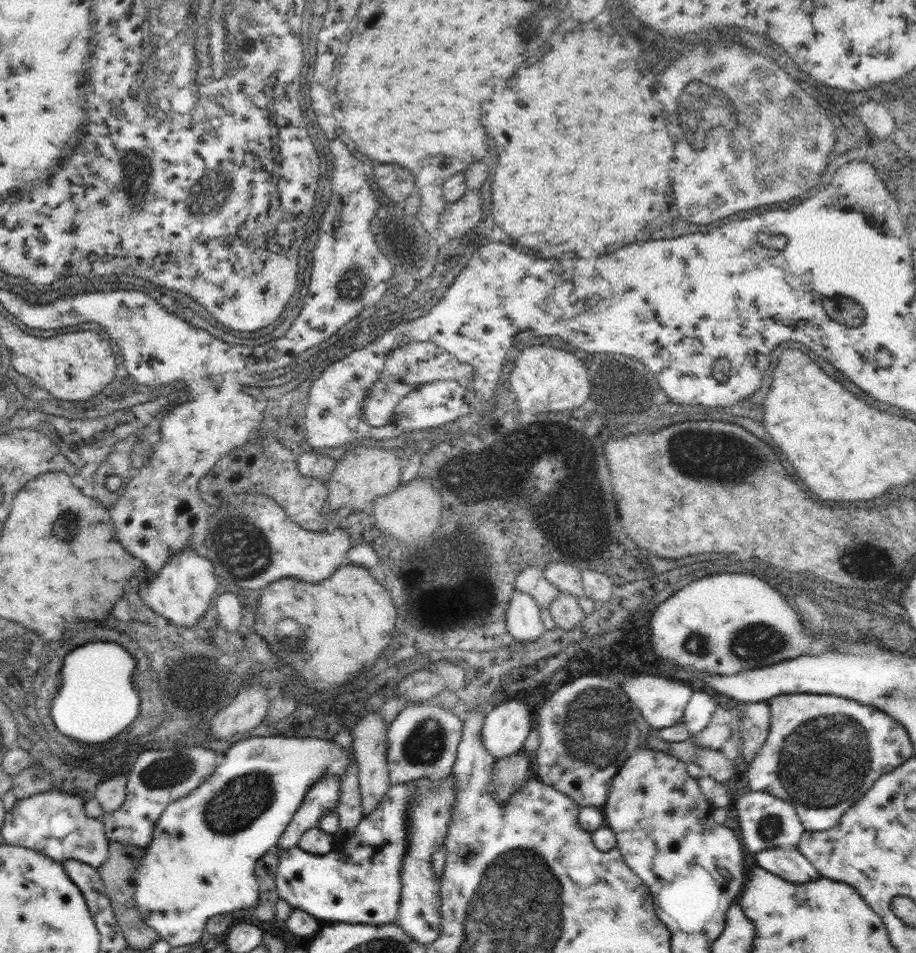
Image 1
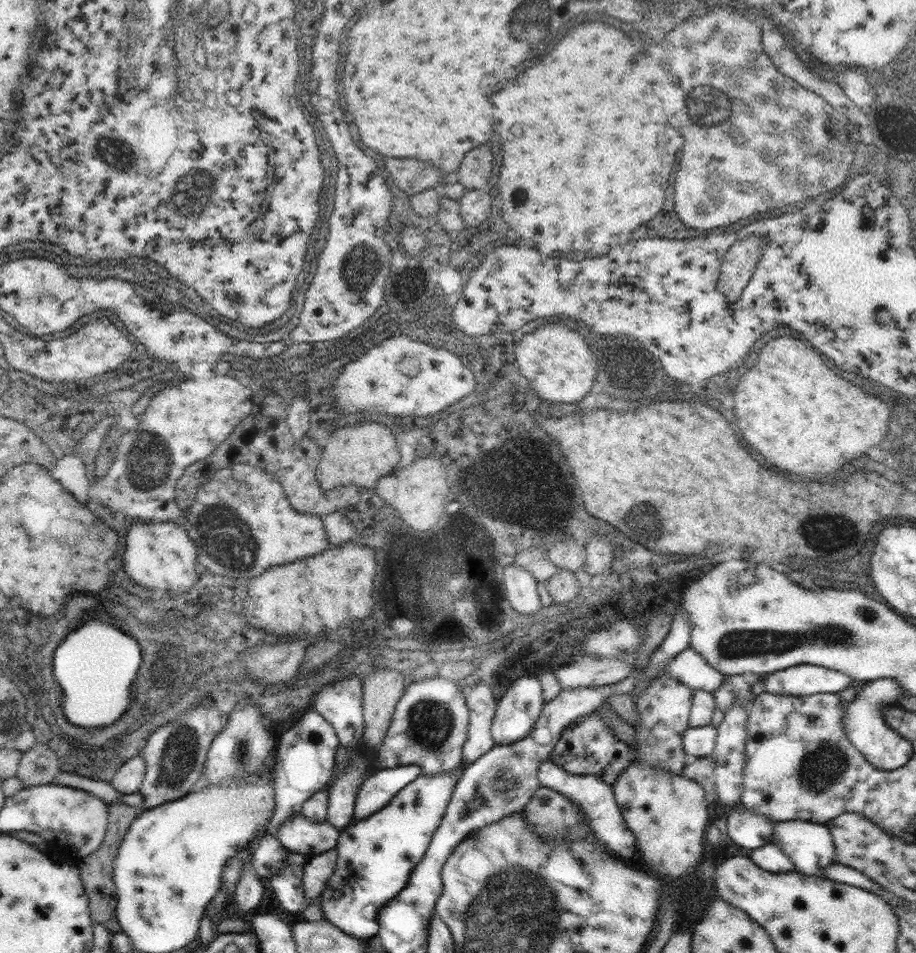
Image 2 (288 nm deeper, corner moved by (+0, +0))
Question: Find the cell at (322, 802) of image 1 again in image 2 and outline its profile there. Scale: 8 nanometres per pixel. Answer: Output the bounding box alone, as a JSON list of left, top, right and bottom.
[267,710,339,836]

